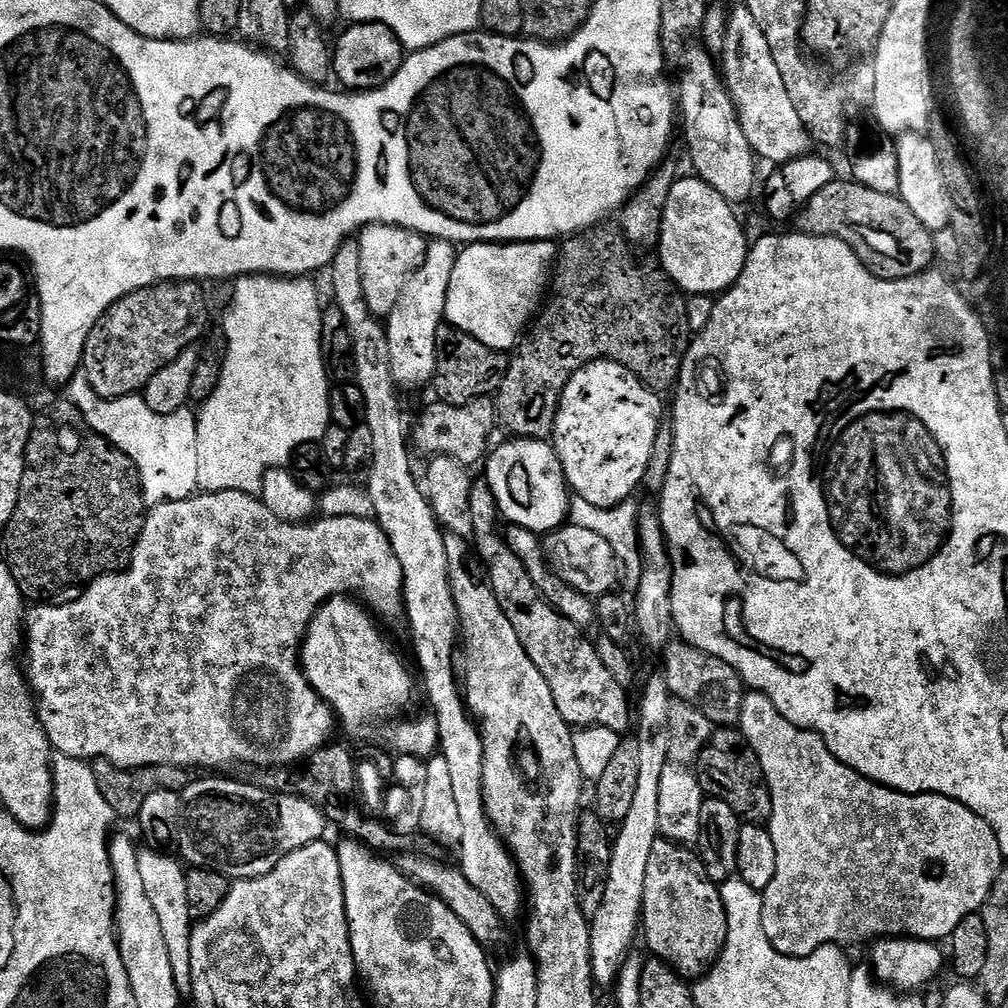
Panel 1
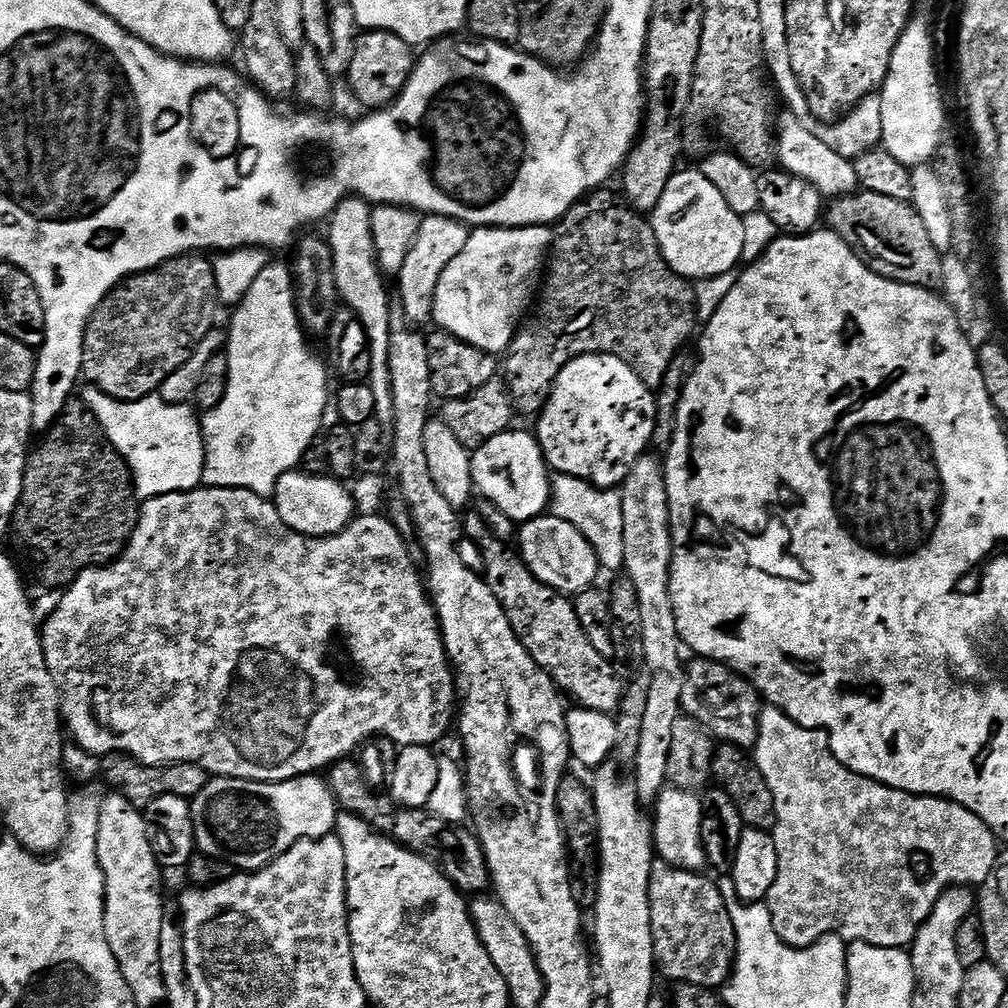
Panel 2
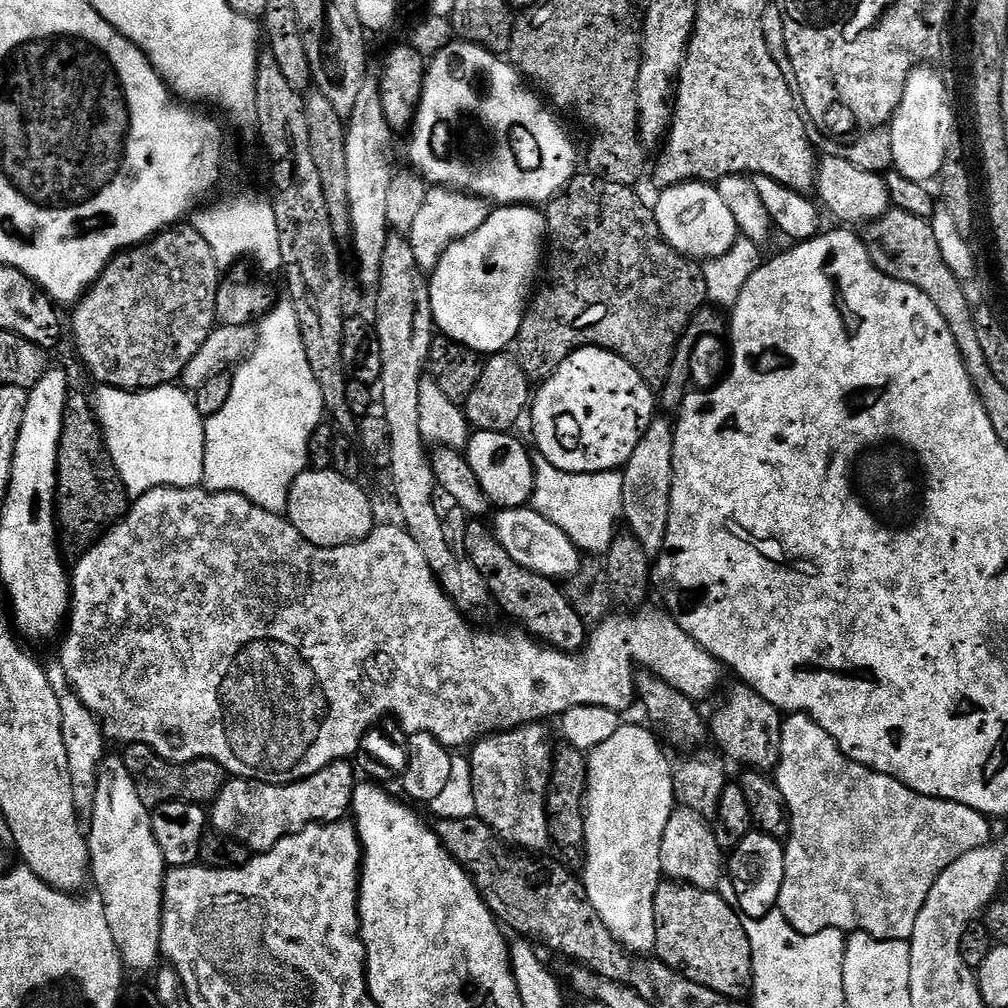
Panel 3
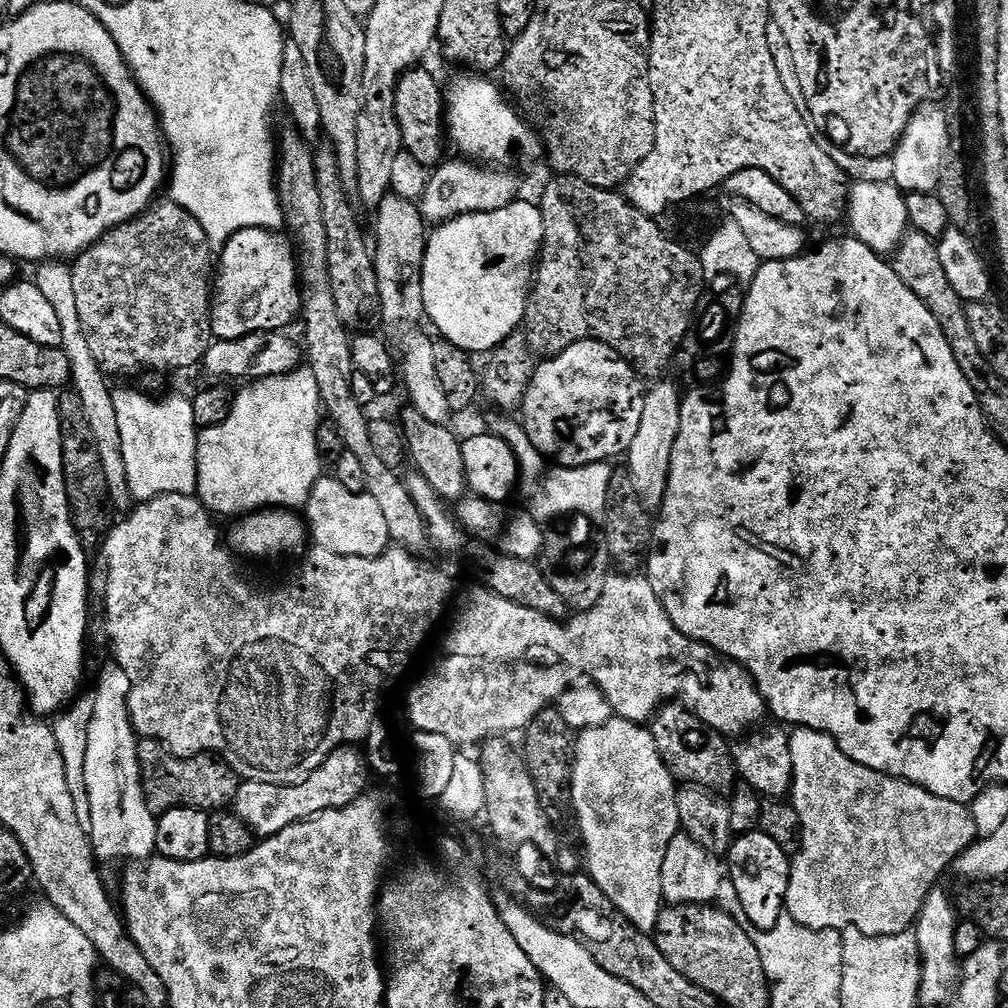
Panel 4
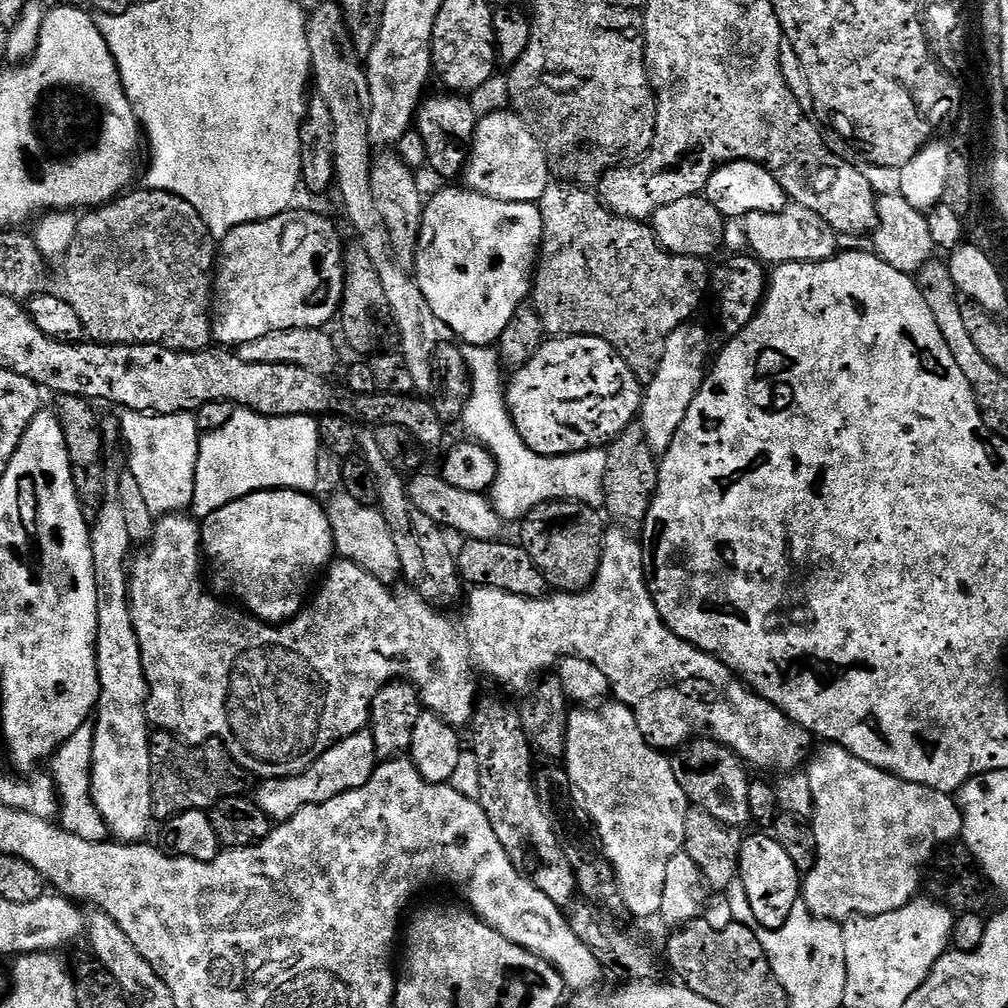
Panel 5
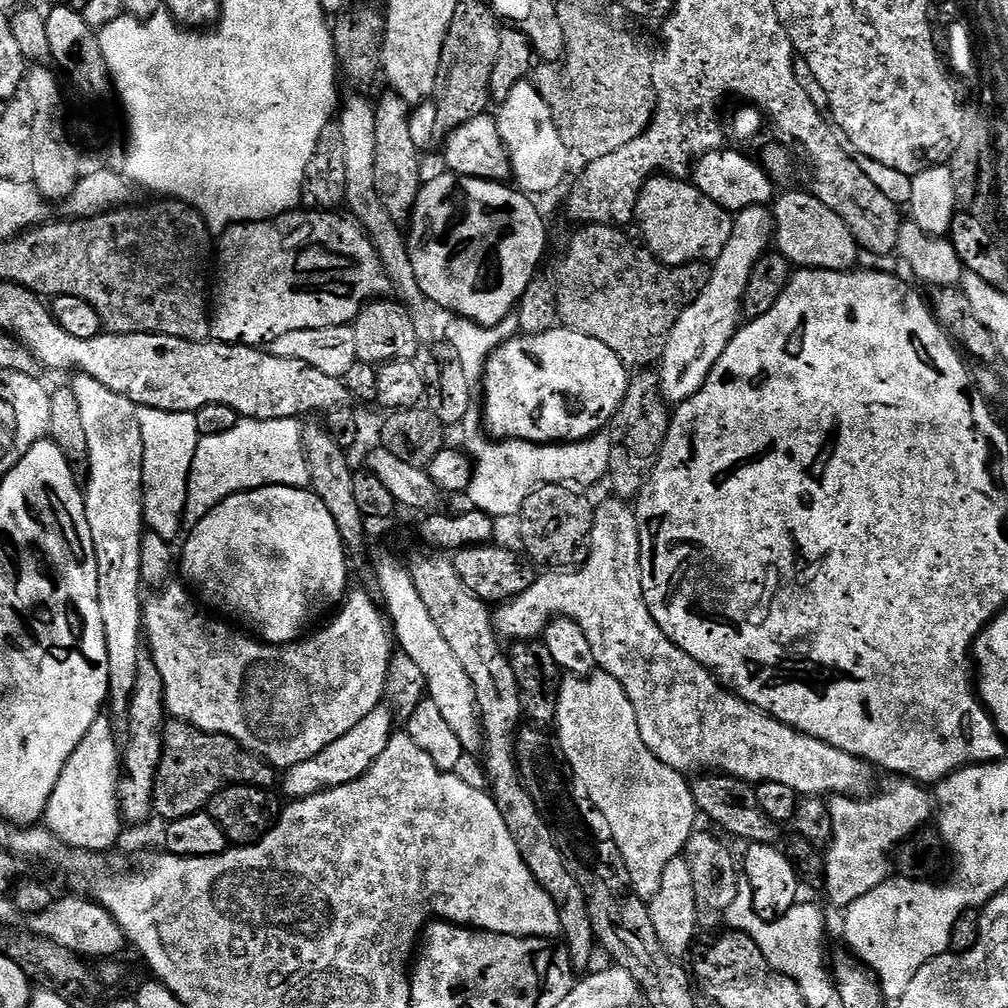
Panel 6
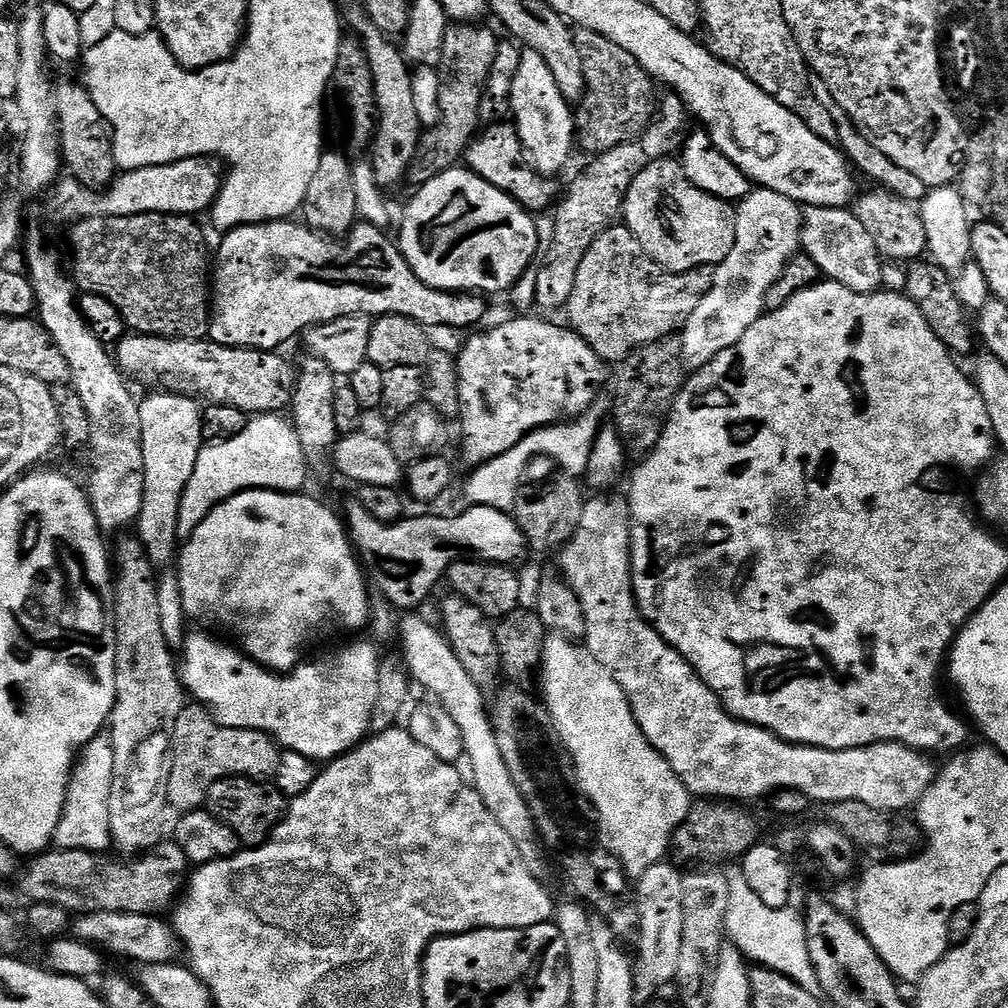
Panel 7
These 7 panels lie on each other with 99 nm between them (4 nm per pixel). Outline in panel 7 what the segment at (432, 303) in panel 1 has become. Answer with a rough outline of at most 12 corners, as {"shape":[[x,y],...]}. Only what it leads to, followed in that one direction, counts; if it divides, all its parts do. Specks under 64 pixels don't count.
{"shape":[[520,53],[511,119],[531,167],[564,168],[578,124],[542,56]]}

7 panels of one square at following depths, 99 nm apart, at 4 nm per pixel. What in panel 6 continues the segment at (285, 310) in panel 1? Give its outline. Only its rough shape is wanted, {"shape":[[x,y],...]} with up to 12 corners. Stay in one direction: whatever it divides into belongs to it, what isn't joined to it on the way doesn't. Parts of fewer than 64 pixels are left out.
{"shape":[[301,421],[200,437],[184,523],[234,494],[309,487]]}

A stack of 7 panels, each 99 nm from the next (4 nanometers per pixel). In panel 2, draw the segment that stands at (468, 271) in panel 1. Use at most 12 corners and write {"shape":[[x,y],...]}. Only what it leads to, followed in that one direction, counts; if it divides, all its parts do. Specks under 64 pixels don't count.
{"shape":[[548,226],[475,229],[442,270],[443,331],[507,353]]}

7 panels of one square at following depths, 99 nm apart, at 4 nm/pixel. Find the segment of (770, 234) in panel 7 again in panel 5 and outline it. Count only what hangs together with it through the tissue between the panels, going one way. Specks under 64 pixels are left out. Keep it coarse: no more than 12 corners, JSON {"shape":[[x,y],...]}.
{"shape":[[704,332],[670,334],[638,426],[664,453],[704,384]]}

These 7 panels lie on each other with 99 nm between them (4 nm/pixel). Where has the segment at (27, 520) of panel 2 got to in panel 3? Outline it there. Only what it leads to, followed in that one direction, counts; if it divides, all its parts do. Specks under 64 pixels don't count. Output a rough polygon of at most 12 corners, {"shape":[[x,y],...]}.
{"shape":[[69,391],[56,467],[63,543],[91,548],[130,497],[89,393]]}

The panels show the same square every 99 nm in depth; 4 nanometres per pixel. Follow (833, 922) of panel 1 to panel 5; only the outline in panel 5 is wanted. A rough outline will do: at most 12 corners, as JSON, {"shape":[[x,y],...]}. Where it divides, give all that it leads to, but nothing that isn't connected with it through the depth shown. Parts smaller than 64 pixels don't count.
{"shape":[[824,742],[806,764],[820,920],[890,914],[960,805]]}

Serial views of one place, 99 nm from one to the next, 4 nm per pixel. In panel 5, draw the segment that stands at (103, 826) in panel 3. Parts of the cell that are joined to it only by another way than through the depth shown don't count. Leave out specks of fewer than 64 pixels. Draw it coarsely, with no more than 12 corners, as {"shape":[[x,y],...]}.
{"shape":[[105,499],[92,801],[117,841],[154,824],[148,683],[128,605],[134,543]]}

